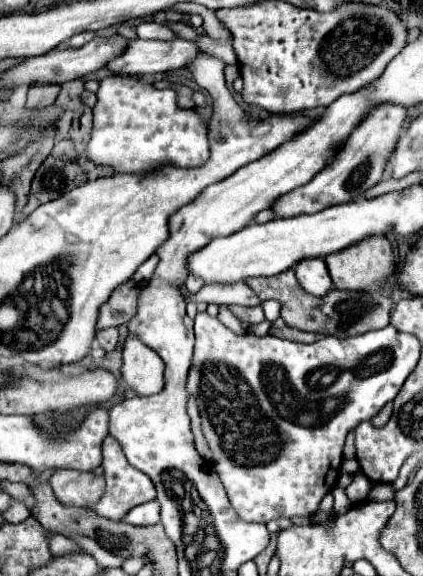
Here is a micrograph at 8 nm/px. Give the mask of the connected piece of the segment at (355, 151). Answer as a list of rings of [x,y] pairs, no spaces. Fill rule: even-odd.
[[[394,103],[376,105],[360,121],[356,131],[352,131],[352,135],[348,137],[348,143],[344,145],[344,149],[340,151],[338,159],[332,165],[328,165],[324,171],[320,171],[316,175],[316,179],[312,179],[312,183],[306,183],[304,187],[298,187],[296,191],[282,195],[272,205],[274,217],[284,219],[284,217],[296,217],[296,215],[304,215],[304,213],[316,213],[326,207],[348,203],[350,199],[362,197],[364,191],[368,191],[370,187],[374,187],[382,179],[382,173],[386,169],[386,161],[398,141],[404,119],[406,119],[404,107],[394,105]]]

